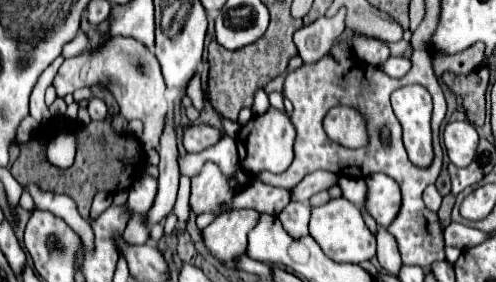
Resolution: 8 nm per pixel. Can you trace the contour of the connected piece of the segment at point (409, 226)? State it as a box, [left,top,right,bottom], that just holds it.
[256,40,446,266]

